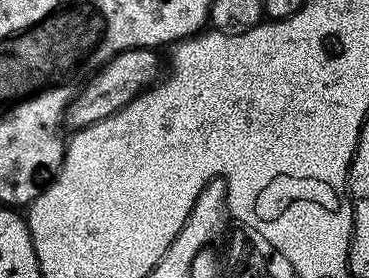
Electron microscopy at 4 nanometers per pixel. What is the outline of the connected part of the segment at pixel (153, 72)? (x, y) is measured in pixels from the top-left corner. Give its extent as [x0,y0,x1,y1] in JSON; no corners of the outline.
[65,49,164,131]

